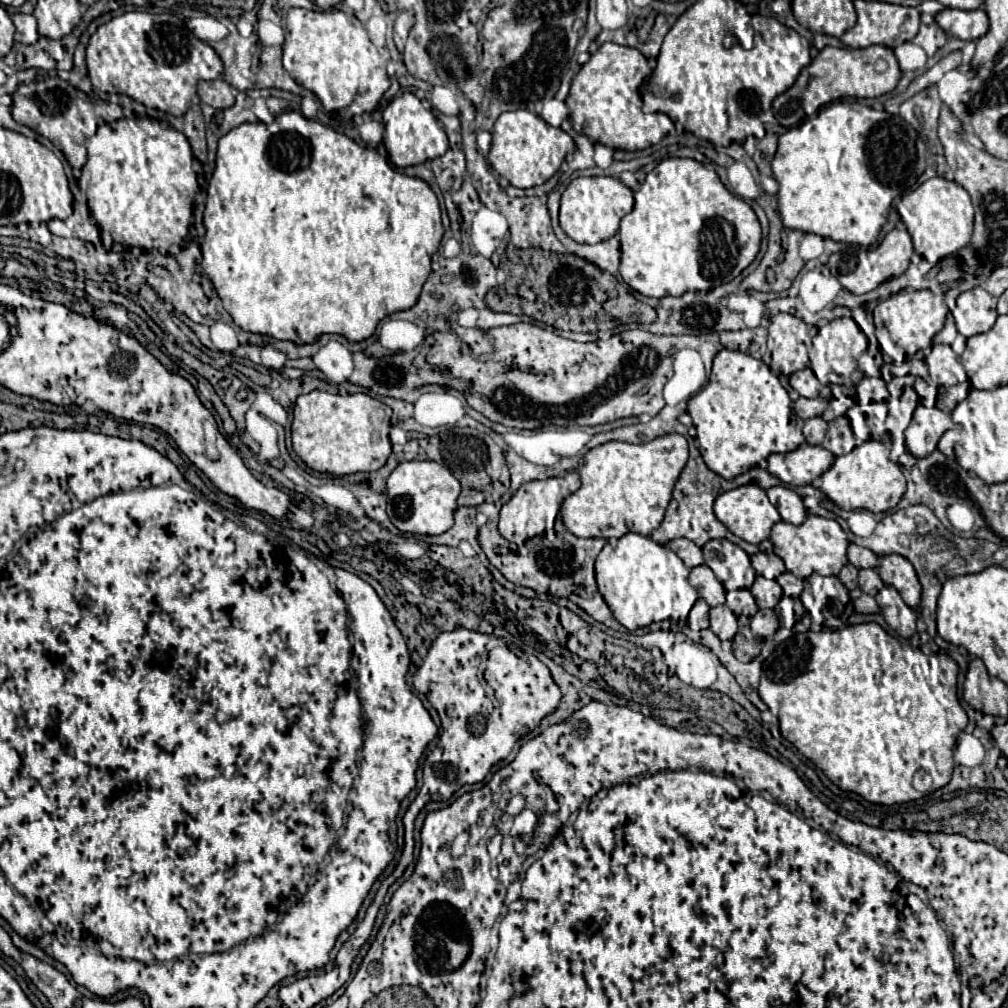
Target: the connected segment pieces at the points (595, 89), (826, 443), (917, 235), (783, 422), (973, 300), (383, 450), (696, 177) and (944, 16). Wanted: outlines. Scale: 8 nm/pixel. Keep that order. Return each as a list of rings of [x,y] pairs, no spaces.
[[[605,42],[589,62],[581,66],[571,82],[569,96],[565,100],[569,118],[575,132],[585,134],[591,142],[599,142],[619,150],[643,150],[657,144],[663,136],[673,130],[673,122],[667,114],[643,114],[639,88],[651,74],[647,58],[629,46]]]
[[[841,416],[841,418],[835,418],[829,422],[829,430],[821,442],[823,448],[827,448],[835,456],[841,456],[841,454],[849,454],[855,448],[855,444],[857,442],[851,432],[847,416]]]
[[[929,178],[917,190],[905,194],[899,200],[897,210],[913,238],[915,252],[931,264],[937,264],[941,258],[969,244],[974,225],[974,207],[969,202],[969,194],[965,194],[957,182],[947,182],[945,178]]]
[[[721,350],[715,356],[709,382],[703,386],[701,392],[689,398],[687,412],[693,418],[693,426],[697,430],[695,442],[705,464],[709,466],[709,470],[713,470],[725,480],[733,480],[735,476],[751,470],[761,460],[769,458],[769,454],[791,452],[805,442],[805,436],[797,426],[797,418],[793,414],[793,402],[787,390],[781,386],[779,378],[769,370],[767,364],[743,352]]]
[[[979,286],[959,294],[957,306],[953,310],[953,318],[959,334],[969,338],[969,336],[987,332],[997,320],[995,304],[997,304],[997,298]]]
[[[313,390],[299,396],[293,406],[293,450],[311,470],[317,472],[345,476],[379,470],[391,454],[389,416],[391,408],[367,394],[341,396]]]
[[[667,158],[659,162],[635,192],[633,210],[621,220],[621,266],[623,280],[643,296],[663,298],[681,296],[685,292],[711,290],[731,282],[741,274],[757,256],[761,244],[761,226],[741,198],[733,196],[719,180],[715,170],[705,168],[701,162],[689,158]]]
[[[943,8],[935,16],[935,22],[947,36],[955,36],[959,40],[977,40],[985,30],[989,30],[989,18],[981,8],[971,12]]]

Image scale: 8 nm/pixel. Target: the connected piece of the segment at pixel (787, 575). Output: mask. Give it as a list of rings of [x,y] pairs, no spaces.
[[[783,572],[779,578],[777,578],[779,586],[783,588],[783,596],[791,596],[791,598],[797,598],[803,590],[803,580],[799,580],[797,576],[793,576],[791,572]]]

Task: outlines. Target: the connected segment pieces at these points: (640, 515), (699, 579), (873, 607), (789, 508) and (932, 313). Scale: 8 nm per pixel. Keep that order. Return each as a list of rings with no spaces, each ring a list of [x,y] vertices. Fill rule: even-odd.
[[[665,434],[647,444],[627,444],[627,442],[605,442],[591,448],[579,462],[581,488],[565,498],[561,506],[561,518],[565,528],[579,538],[621,538],[627,532],[649,536],[663,522],[667,504],[671,500],[673,486],[685,468],[689,458],[687,440],[681,434]]]
[[[701,564],[701,566],[691,568],[689,582],[691,582],[691,586],[697,590],[699,598],[703,598],[709,606],[725,604],[725,588],[723,588],[721,582],[715,578],[715,574],[709,570],[709,566]]]
[[[855,588],[855,590],[851,590],[849,594],[851,594],[853,606],[855,606],[857,612],[861,612],[861,614],[877,614],[877,612],[879,612],[879,606],[877,606],[875,598],[869,596],[869,594],[865,594],[863,590]]]
[[[773,486],[767,490],[767,496],[771,504],[779,510],[781,518],[789,524],[801,524],[807,518],[807,510],[803,506],[803,500],[799,494],[795,494],[791,488],[785,486]]]
[[[901,290],[877,304],[877,308],[873,310],[875,336],[879,340],[883,361],[891,364],[894,376],[909,374],[911,366],[903,366],[903,363],[911,361],[917,350],[931,346],[933,336],[945,324],[947,312],[947,304],[935,300],[931,290]]]

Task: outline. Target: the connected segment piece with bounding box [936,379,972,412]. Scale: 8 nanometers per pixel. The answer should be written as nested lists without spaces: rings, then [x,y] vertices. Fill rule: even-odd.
[[[967,381],[950,387],[941,387],[938,391],[936,407],[945,412],[951,412],[969,394],[972,386]]]

